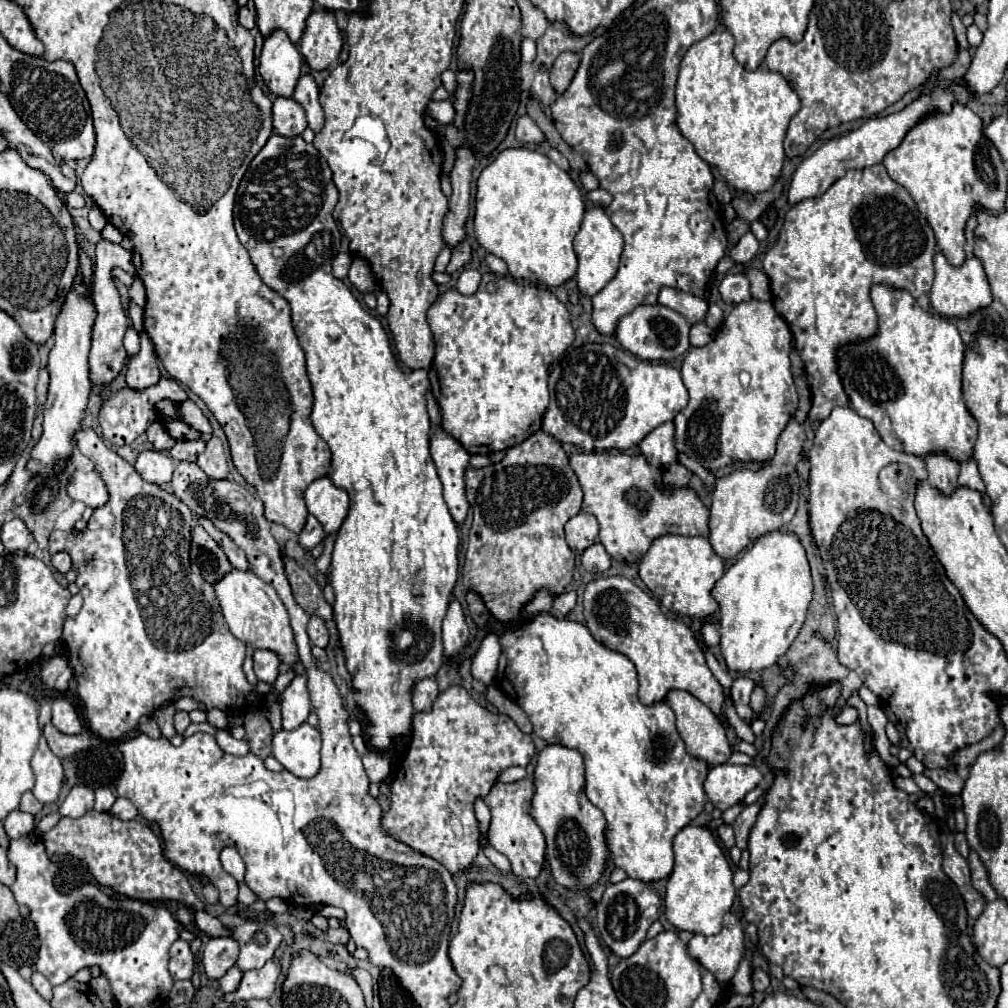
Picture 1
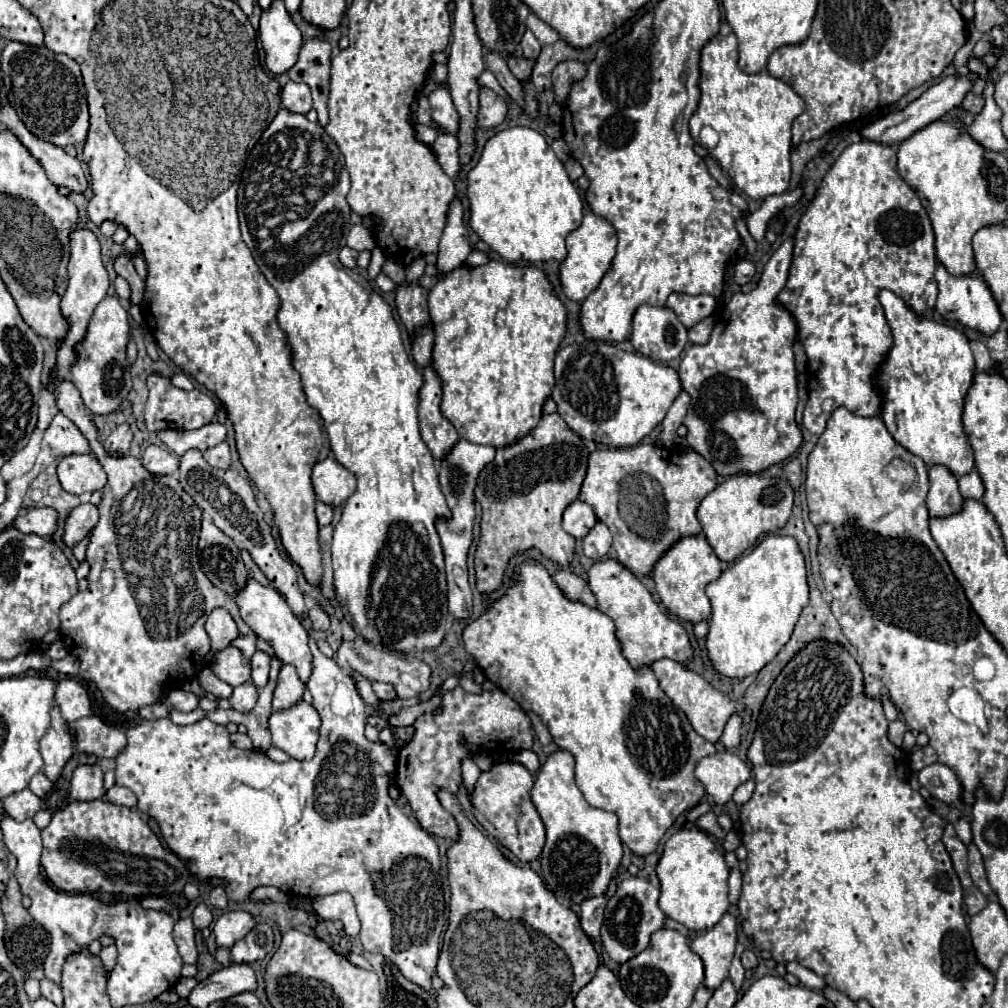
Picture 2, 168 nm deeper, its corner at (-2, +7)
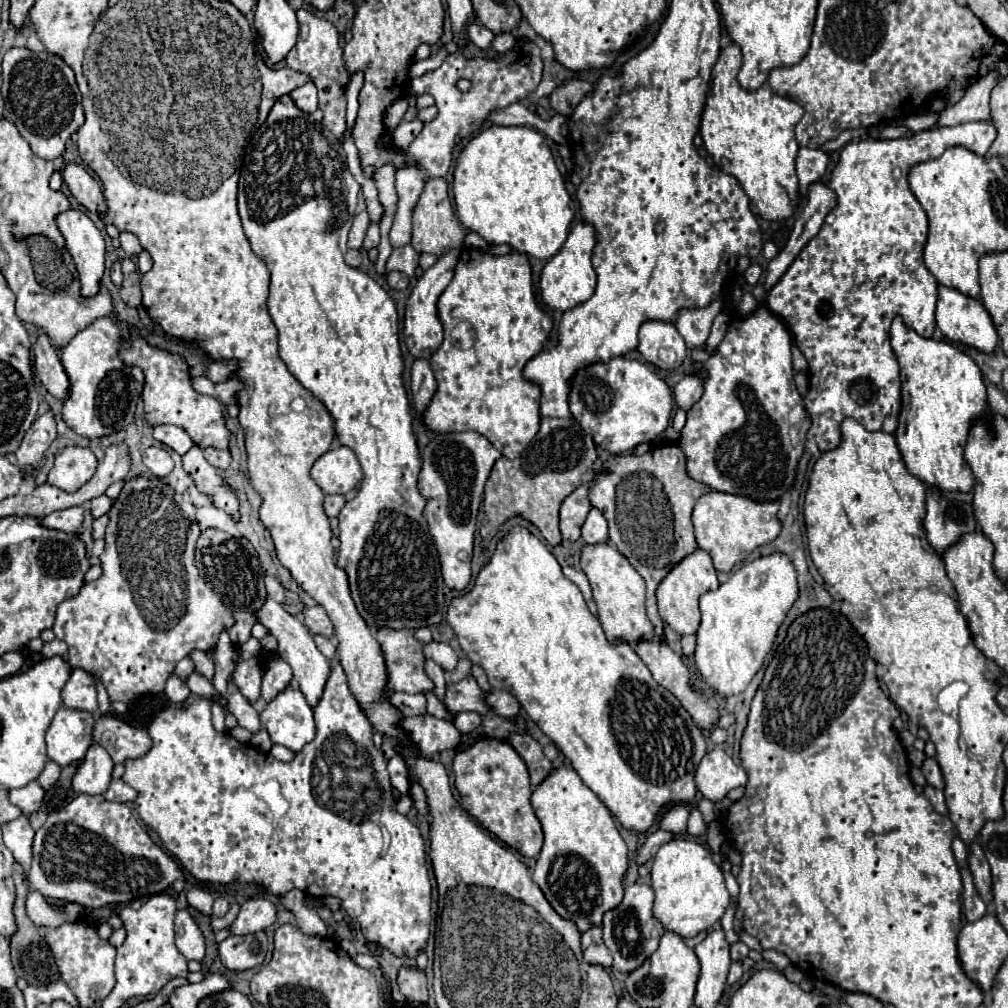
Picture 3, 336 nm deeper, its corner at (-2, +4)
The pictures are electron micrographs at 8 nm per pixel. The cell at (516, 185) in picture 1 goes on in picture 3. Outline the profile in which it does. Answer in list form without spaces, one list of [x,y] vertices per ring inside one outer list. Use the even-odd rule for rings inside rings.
[[[486,126],[482,132],[478,132],[466,146],[464,150],[460,152],[458,156],[458,164],[456,164],[456,170],[454,170],[454,184],[452,184],[452,190],[454,190],[454,202],[456,202],[456,212],[458,212],[458,218],[460,222],[464,224],[464,228],[480,234],[488,244],[508,244],[510,248],[514,248],[516,252],[520,254],[528,254],[532,258],[538,258],[538,260],[550,260],[552,256],[556,256],[560,252],[560,248],[564,246],[568,234],[570,234],[570,226],[576,222],[576,204],[572,200],[572,196],[568,194],[566,186],[564,186],[564,178],[554,162],[554,156],[550,152],[550,146],[546,142],[546,138],[532,126]]]

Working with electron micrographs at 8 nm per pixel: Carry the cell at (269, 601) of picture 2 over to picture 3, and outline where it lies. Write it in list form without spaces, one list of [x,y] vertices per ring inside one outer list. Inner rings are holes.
[[[266,598],[266,602],[262,604],[260,610],[254,612],[256,622],[260,622],[264,628],[268,628],[268,634],[274,636],[278,640],[278,654],[282,660],[286,660],[292,666],[294,672],[294,680],[300,684],[300,690],[304,694],[304,698],[308,700],[310,706],[316,706],[316,702],[320,700],[320,694],[324,690],[330,666],[328,660],[318,652],[312,634],[308,632],[308,628],[304,624],[298,622],[298,618],[294,618],[292,614],[288,614],[282,604],[274,602],[272,598]]]

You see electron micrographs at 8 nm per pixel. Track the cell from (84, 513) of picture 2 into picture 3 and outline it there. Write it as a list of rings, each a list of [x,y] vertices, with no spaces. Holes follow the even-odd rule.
[[[98,496],[98,498],[90,500],[90,512],[92,512],[94,518],[104,516],[110,510],[110,506],[112,506],[112,500],[106,498],[106,496]]]

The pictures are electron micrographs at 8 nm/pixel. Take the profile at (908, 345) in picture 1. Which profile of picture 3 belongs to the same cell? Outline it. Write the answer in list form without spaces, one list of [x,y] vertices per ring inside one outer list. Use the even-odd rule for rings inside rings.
[[[896,316],[892,322],[890,340],[892,340],[892,350],[900,362],[900,376],[902,376],[902,408],[894,436],[908,472],[920,478],[924,484],[938,486],[940,490],[970,492],[974,486],[974,474],[962,456],[966,436],[974,420],[990,418],[990,408],[986,402],[986,390],[980,368],[956,344],[948,340],[924,338],[916,330],[908,328],[900,316]]]

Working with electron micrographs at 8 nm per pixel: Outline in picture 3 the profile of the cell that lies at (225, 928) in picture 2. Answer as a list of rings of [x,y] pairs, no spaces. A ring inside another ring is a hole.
[[[250,898],[242,904],[238,918],[230,926],[230,934],[244,936],[266,930],[276,922],[276,908],[266,898]]]

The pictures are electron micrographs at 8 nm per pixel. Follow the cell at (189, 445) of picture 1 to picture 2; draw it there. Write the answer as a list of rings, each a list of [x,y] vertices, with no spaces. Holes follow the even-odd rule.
[[[212,421],[200,429],[164,429],[158,433],[160,441],[176,455],[184,455],[188,449],[206,451],[226,439],[224,423]]]

